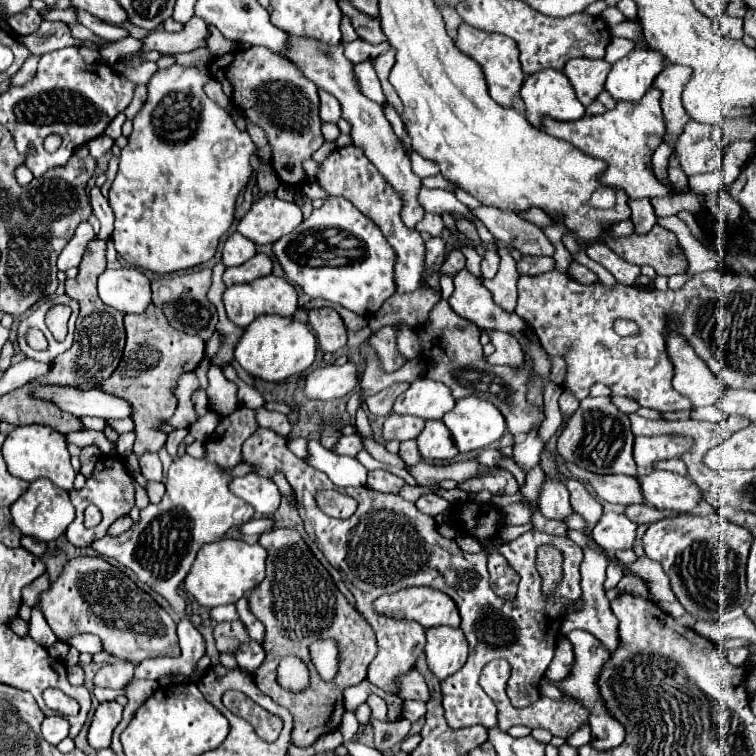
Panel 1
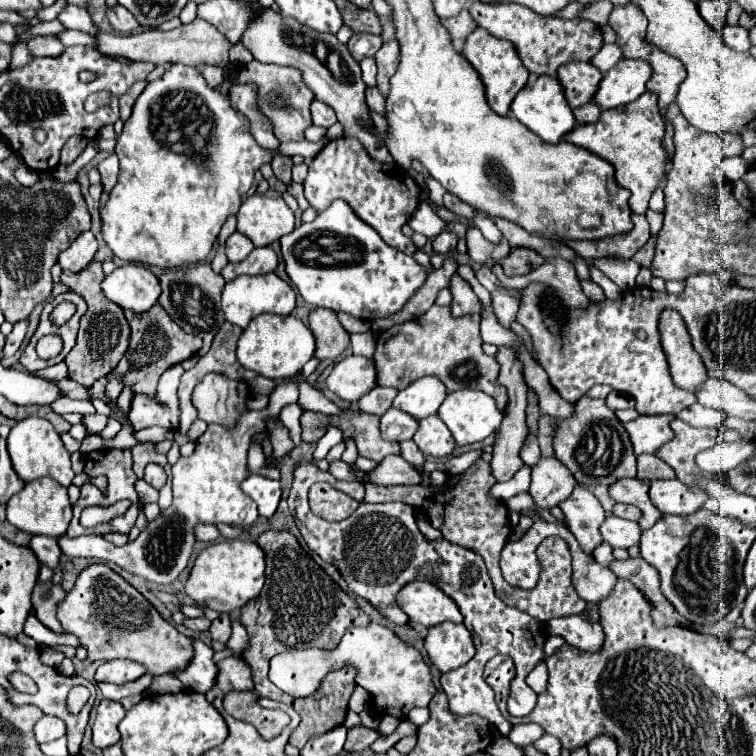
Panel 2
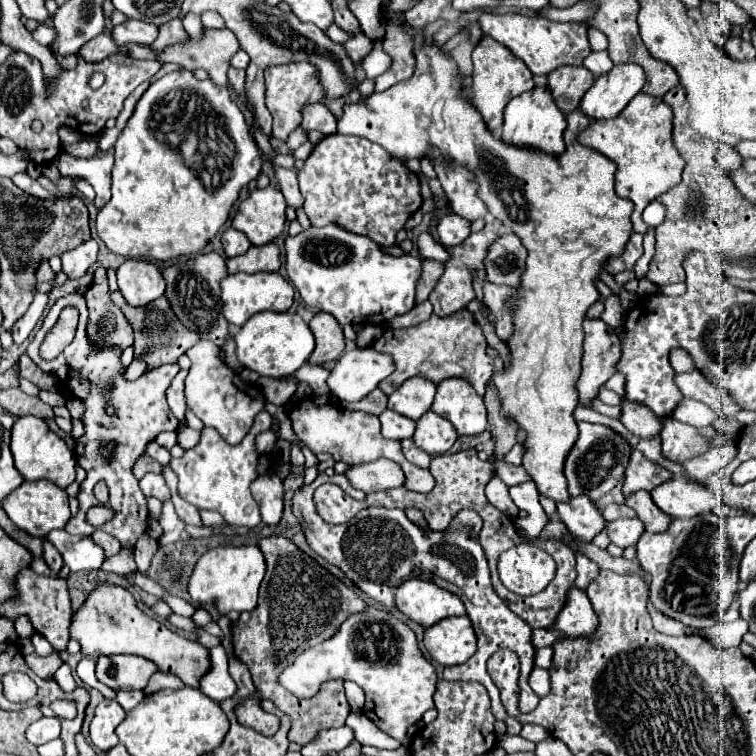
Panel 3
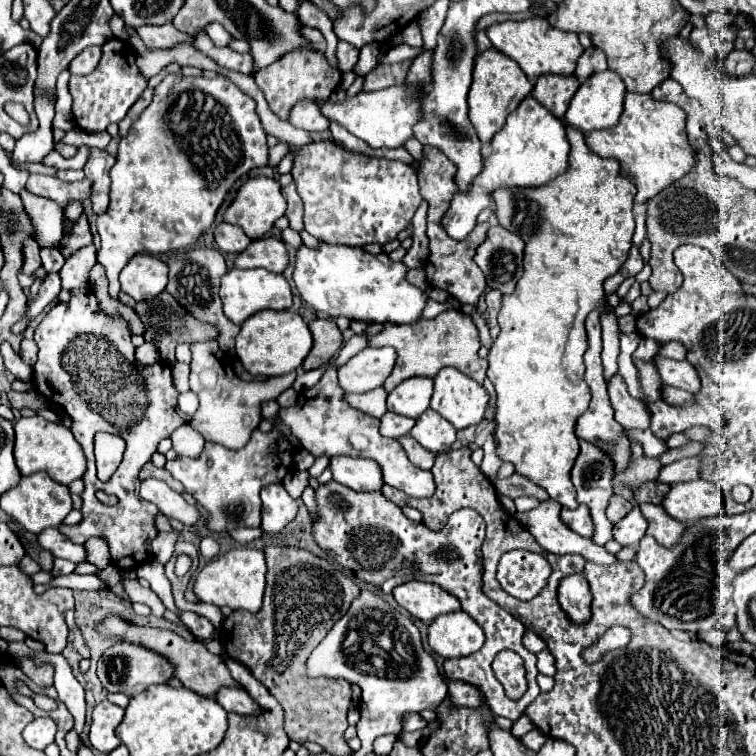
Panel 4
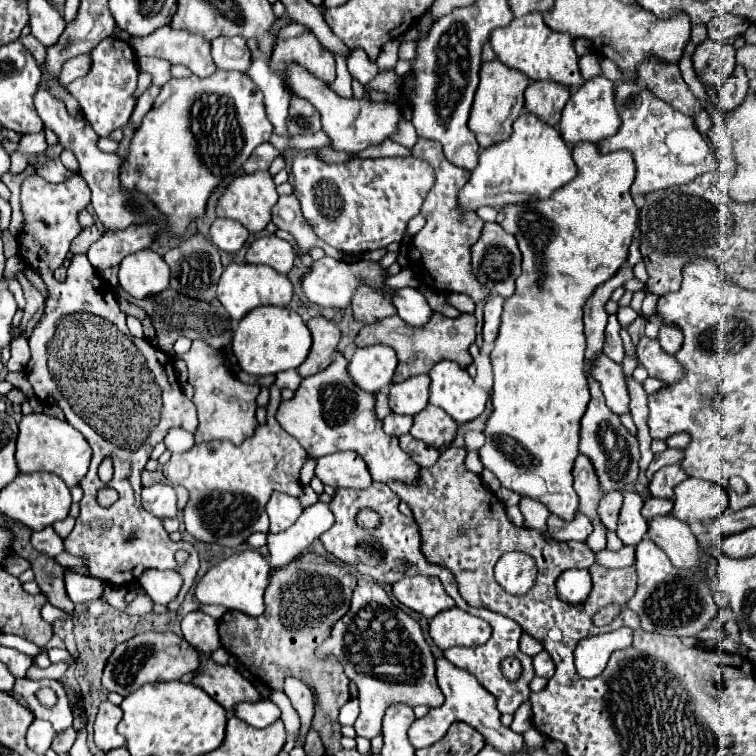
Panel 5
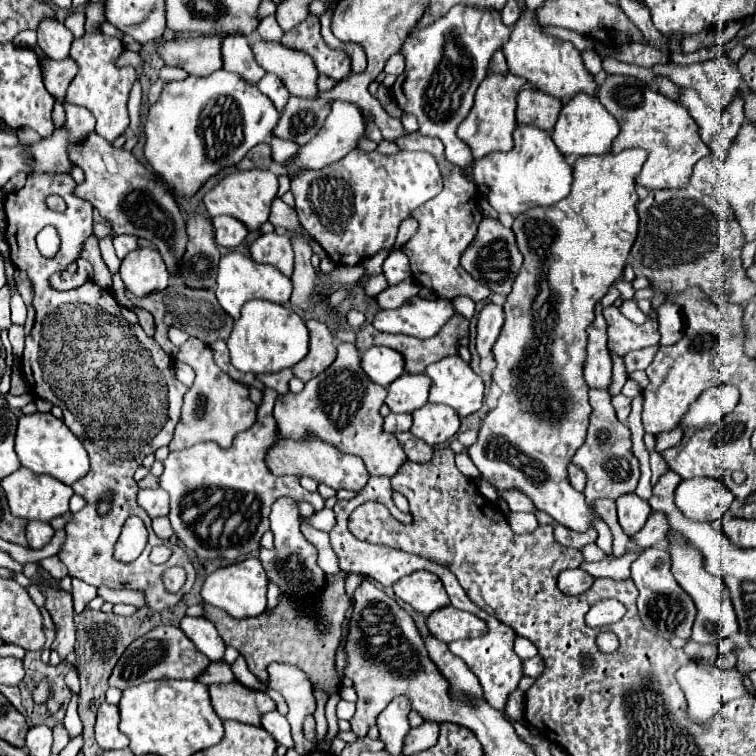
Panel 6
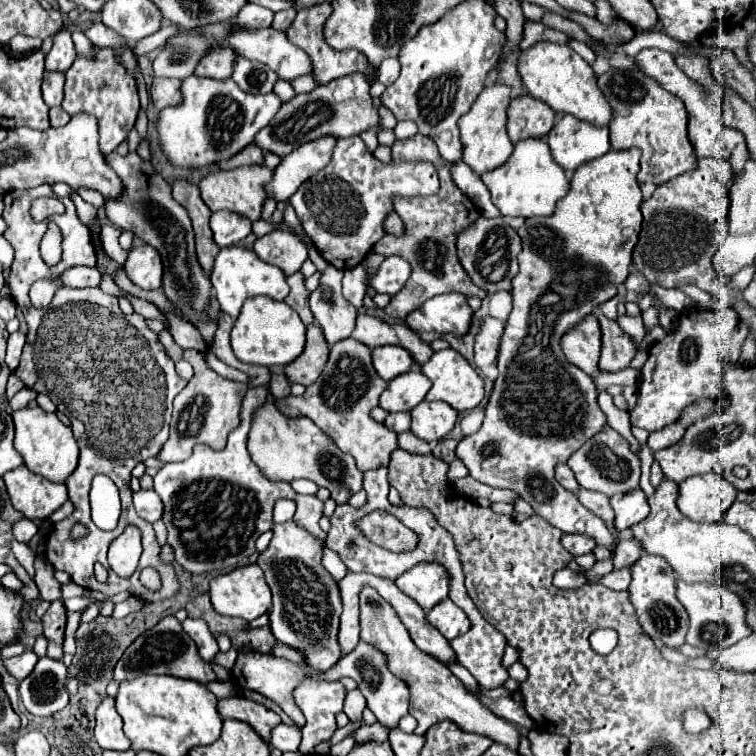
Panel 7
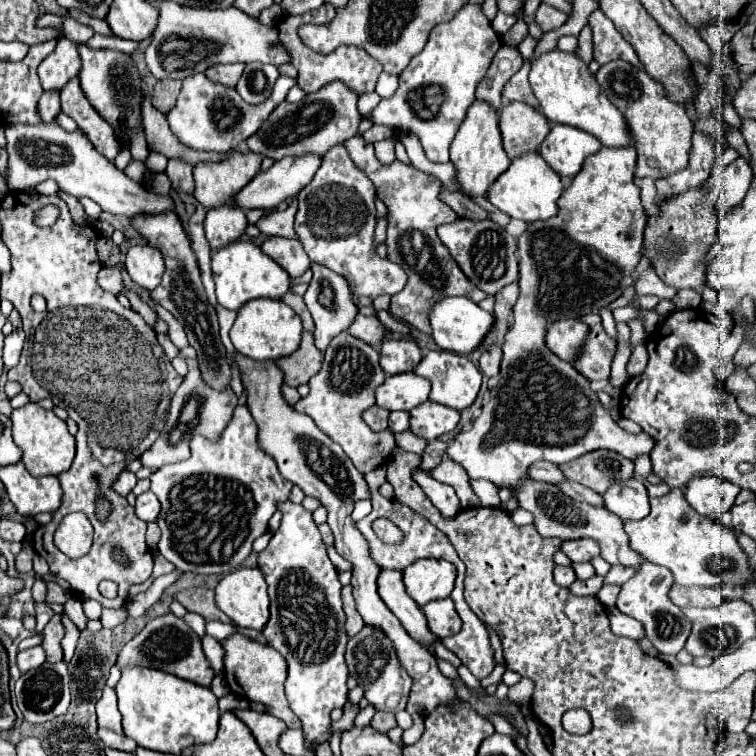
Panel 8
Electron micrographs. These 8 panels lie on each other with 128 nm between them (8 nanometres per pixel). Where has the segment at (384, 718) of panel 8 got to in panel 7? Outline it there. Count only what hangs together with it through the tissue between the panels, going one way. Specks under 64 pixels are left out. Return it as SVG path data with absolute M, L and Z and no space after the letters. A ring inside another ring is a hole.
M376 722L370 726L362 724L362 726L354 733L355 746L368 742L386 742L388 740L388 732Z

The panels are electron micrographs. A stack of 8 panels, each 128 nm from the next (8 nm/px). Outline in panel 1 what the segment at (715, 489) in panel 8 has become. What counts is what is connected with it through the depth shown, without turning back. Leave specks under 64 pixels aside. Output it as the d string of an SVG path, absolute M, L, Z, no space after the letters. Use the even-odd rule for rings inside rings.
M650 470L638 480L642 486L644 502L660 510L690 512L702 500L700 488L690 478L676 472L672 474L666 470Z

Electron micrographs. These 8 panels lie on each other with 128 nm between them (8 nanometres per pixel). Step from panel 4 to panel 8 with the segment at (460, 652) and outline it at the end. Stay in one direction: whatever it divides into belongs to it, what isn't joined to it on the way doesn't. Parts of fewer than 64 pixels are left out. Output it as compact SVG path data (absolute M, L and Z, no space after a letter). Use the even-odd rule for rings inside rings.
M450 598L444 600L434 600L426 606L422 606L422 612L426 614L428 620L428 628L438 636L438 638L446 638L446 636L454 636L460 632L462 628L462 620L454 610L454 604Z

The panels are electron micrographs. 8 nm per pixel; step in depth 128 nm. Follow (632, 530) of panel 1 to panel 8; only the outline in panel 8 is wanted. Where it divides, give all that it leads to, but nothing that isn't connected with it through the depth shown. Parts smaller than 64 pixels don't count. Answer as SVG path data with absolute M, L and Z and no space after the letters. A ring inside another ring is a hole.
M636 478L612 484L602 498L604 506L622 520L640 520L650 512L648 492Z

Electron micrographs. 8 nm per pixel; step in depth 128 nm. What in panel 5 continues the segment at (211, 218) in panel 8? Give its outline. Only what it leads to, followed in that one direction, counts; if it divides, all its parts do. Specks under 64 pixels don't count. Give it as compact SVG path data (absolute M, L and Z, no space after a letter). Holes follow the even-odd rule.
M216 218L210 226L210 236L216 248L224 252L238 252L248 238L248 230L236 220Z

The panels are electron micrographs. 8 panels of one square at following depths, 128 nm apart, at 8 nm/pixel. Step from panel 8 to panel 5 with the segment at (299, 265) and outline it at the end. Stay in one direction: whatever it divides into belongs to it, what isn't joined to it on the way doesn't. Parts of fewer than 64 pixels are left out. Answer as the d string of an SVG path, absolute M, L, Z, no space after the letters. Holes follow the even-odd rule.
M274 234L254 240L246 252L248 264L266 264L278 270L280 274L288 274L292 270L294 258L296 254L292 246Z

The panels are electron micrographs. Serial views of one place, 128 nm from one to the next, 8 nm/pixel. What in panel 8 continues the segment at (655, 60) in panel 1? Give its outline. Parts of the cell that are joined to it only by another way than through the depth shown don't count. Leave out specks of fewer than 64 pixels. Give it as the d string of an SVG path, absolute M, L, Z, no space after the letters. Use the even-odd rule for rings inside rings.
M556 124L540 146L542 158L562 178L572 178L580 172L586 156L598 152L602 142L574 126Z

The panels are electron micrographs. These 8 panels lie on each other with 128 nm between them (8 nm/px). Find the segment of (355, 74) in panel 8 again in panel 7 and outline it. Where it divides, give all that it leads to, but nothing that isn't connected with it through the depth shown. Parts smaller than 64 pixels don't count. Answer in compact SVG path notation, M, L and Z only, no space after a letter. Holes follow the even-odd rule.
M318 4L314 8L300 10L298 16L296 16L296 20L294 20L294 24L286 30L288 40L292 44L296 44L298 48L302 48L310 56L310 60L312 60L312 64L316 68L316 80L320 84L328 84L328 82L338 80L342 76L348 76L352 72L364 72L366 78L368 78L368 82L372 82L372 78L368 76L370 64L368 64L368 60L366 60L366 56L362 52L358 52L358 50L342 50L342 52L338 52L338 50L334 50L334 48L330 48L326 44L326 38L322 36L322 28L324 28L324 22L328 20L330 12L332 12L330 4Z

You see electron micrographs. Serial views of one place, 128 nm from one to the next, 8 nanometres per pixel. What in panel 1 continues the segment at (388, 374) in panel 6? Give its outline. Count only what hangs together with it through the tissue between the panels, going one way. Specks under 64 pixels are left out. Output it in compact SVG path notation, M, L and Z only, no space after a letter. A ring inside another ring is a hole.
M346 362L344 366L338 364L320 366L304 378L304 394L314 400L342 398L354 390L356 376L358 370L350 362Z

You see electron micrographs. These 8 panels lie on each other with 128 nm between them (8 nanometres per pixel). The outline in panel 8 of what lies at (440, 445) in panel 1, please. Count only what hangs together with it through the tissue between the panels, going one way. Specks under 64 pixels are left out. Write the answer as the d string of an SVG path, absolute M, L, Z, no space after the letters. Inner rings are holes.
M424 402L410 410L410 430L424 438L436 440L446 432L452 432L460 420L460 412L436 402Z

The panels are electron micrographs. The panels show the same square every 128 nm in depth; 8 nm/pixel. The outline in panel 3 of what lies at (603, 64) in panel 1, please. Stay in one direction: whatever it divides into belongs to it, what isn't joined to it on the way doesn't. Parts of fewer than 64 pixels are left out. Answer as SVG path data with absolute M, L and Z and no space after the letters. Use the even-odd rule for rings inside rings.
M562 66L548 74L548 88L564 114L578 108L578 100L590 90L592 82L594 74L584 66Z

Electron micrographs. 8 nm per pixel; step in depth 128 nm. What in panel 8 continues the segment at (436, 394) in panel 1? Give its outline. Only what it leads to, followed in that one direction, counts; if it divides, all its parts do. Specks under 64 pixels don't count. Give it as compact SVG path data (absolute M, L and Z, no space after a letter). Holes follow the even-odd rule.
M414 372L388 376L382 386L376 388L376 404L386 410L412 410L428 400L430 380L416 376Z

